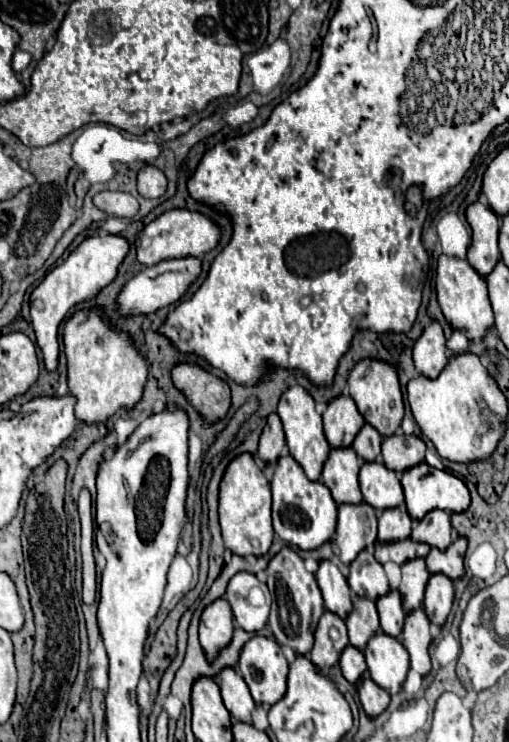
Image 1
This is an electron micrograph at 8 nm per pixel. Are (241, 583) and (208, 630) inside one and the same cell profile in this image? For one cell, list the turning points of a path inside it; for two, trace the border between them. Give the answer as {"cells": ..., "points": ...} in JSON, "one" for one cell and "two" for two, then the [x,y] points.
{"cells":"two","points":[[224,598],[229,602],[229,605],[231,606],[231,611],[233,612],[234,617],[234,624],[237,627]]}

